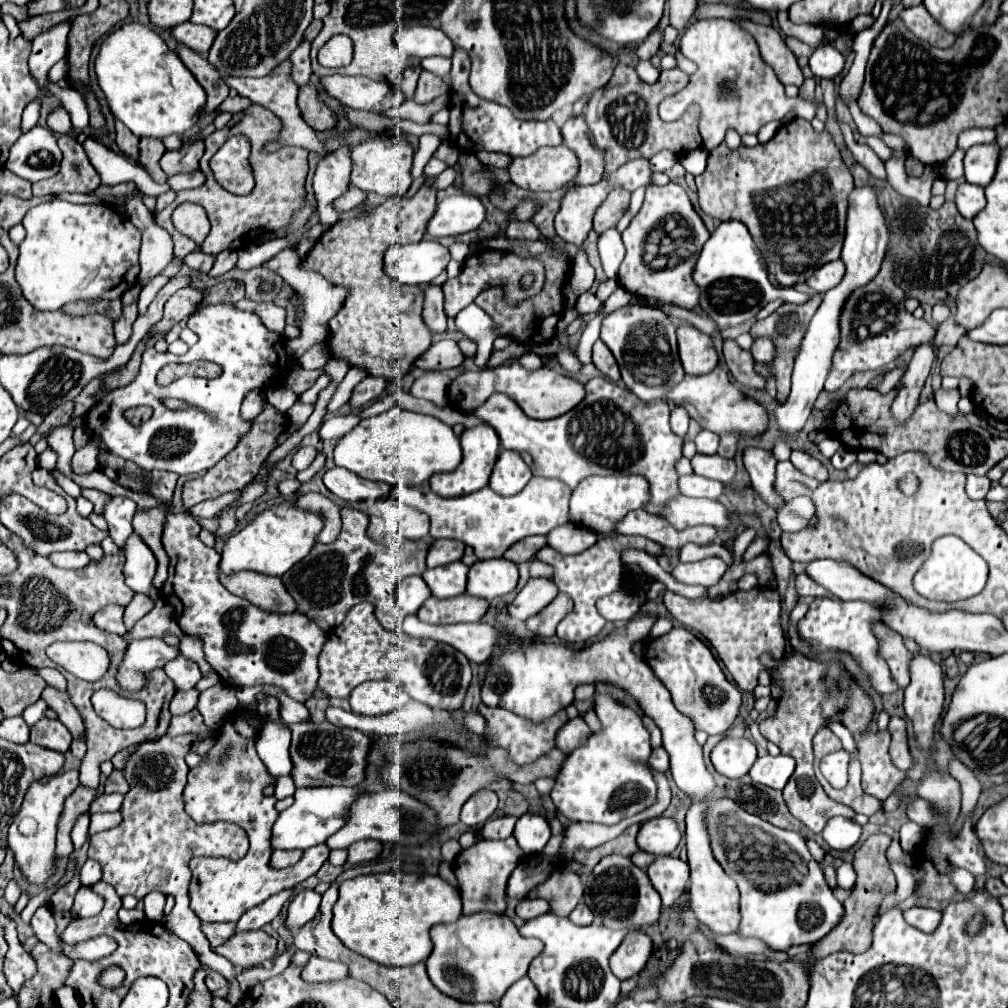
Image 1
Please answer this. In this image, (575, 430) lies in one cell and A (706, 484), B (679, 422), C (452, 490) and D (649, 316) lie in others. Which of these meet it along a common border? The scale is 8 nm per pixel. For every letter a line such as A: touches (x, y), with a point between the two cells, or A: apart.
A: touches (677, 485)
B: touches (670, 426)
C: touches (495, 433)
D: touches (645, 400)

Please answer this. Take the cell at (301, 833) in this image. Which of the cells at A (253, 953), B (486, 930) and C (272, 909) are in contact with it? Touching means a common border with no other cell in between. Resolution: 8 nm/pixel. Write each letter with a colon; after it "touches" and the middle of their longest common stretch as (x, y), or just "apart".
A: apart
B: apart
C: apart

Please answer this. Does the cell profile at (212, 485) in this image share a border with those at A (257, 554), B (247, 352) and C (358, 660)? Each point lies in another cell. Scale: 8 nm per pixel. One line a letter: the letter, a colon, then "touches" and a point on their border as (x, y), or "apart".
A: apart
B: touches (232, 449)
C: apart

